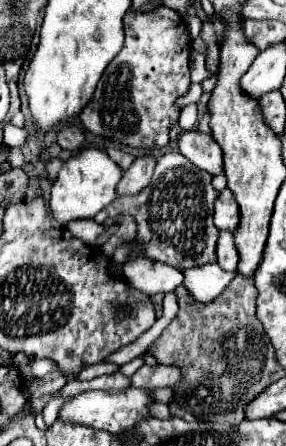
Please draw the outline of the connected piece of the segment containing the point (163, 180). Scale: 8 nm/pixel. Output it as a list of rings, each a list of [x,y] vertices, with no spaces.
[[[166,152],[156,158],[156,168],[150,184],[136,196],[124,196],[114,200],[106,210],[94,216],[96,222],[118,218],[118,214],[132,214],[138,224],[138,236],[136,242],[142,248],[142,256],[150,258],[154,262],[162,262],[168,266],[174,266],[178,270],[202,266],[206,262],[216,262],[216,240],[218,240],[218,228],[212,222],[212,206],[218,198],[218,192],[212,188],[212,176],[188,162],[184,156],[178,156],[178,152]]]

